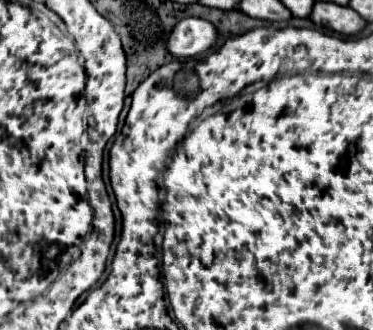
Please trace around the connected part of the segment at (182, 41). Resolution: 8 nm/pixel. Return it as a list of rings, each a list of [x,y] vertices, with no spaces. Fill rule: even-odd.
[[[187,16],[173,28],[167,40],[167,50],[179,60],[189,60],[213,48],[217,40],[219,30],[209,20]]]

